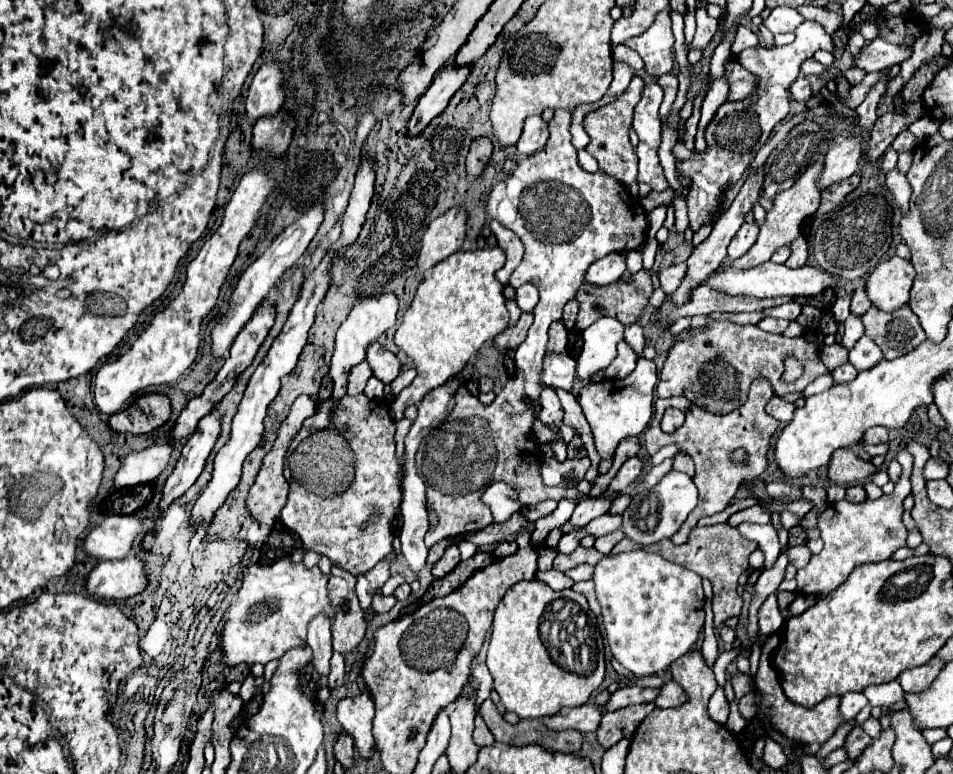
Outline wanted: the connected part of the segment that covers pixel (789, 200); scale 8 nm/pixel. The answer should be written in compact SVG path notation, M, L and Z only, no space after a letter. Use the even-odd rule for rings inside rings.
M821 154L815 164L811 164L801 176L799 180L785 192L777 194L775 200L773 200L773 208L767 210L767 216L765 216L765 222L759 226L759 238L757 242L749 248L747 254L743 254L741 258L737 260L725 260L721 266L733 266L733 268L741 268L741 270L749 270L753 266L759 266L763 262L767 262L771 258L771 254L781 248L781 246L787 246L791 240L797 238L797 234L801 232L801 224L807 216L815 214L817 208L819 208L819 202L821 202L821 192L817 190L817 178L821 178L821 166L823 166L823 160L825 160L825 154Z

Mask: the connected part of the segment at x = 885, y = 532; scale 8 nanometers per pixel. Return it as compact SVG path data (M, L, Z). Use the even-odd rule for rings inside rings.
M903 448L897 456L897 462L903 466L903 474L899 482L895 484L893 494L881 496L877 500L865 500L859 504L851 504L847 500L839 500L827 506L825 512L819 514L817 526L821 530L823 550L817 556L811 556L809 564L801 570L797 570L797 592L799 594L813 594L813 596L827 596L831 590L835 590L845 578L851 574L851 570L865 562L881 562L889 560L895 550L905 546L907 540L907 528L901 522L903 514L903 500L911 492L911 468L913 468L913 456Z

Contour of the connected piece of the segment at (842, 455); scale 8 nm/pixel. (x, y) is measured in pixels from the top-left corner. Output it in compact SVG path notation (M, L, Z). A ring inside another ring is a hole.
M849 448L835 450L829 462L829 478L839 486L851 486L863 482L875 474L875 466L857 458Z

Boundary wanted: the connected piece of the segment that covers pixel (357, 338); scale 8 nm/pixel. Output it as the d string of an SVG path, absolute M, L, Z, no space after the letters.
M383 294L379 298L359 298L347 320L341 324L337 330L337 340L335 340L335 352L331 358L331 368L329 368L329 378L333 380L333 392L331 400L341 400L347 394L347 376L353 366L365 360L365 350L369 344L373 344L387 328L395 324L395 314L397 314L397 298L395 294Z

